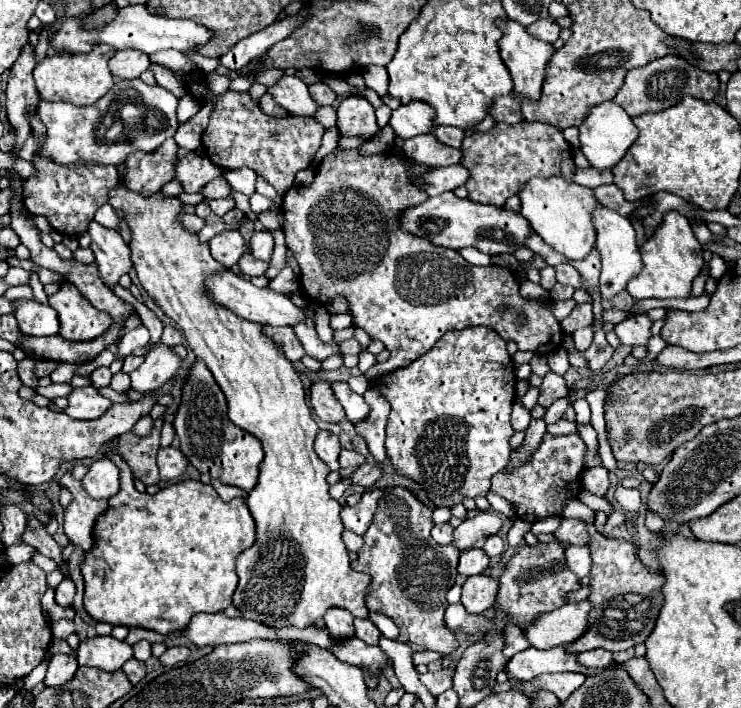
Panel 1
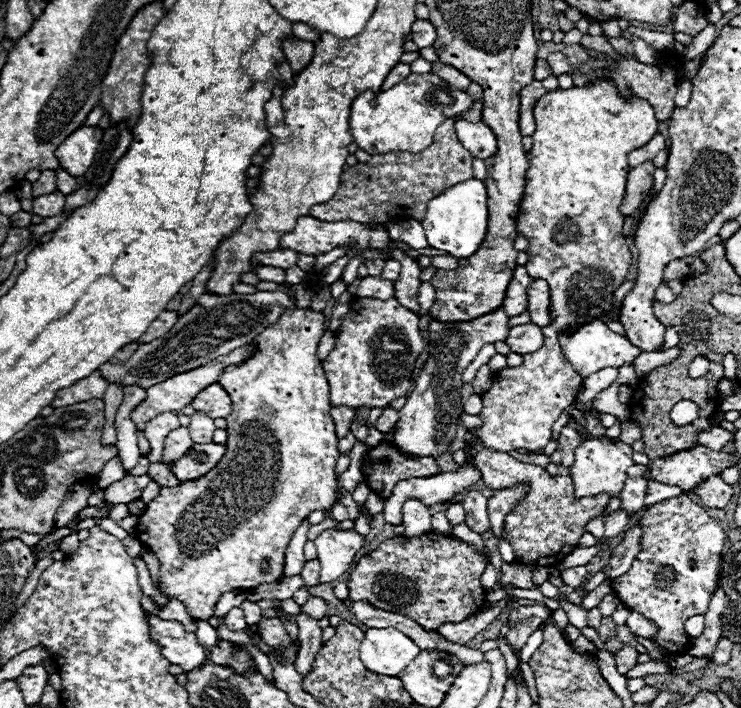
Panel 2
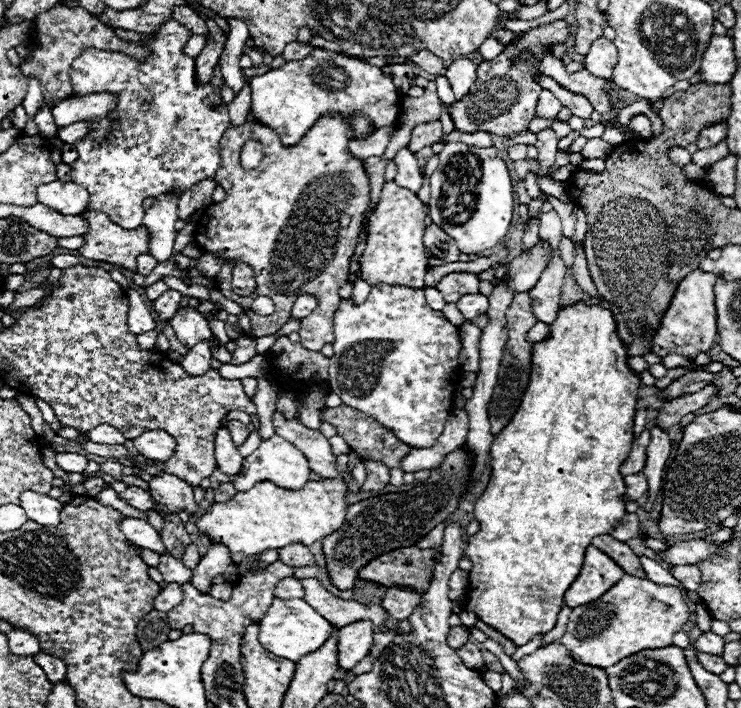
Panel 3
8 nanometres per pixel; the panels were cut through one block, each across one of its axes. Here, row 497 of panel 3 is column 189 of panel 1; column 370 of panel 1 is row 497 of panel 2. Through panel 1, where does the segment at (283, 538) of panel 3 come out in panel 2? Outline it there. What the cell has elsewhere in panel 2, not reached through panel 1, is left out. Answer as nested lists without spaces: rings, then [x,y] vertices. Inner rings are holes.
[[[604,438],[604,440],[586,440],[576,448],[576,460],[570,466],[570,476],[574,480],[574,492],[578,498],[582,496],[596,496],[600,492],[608,492],[610,496],[618,496],[624,488],[628,478],[626,470],[632,466],[632,448],[618,438]]]

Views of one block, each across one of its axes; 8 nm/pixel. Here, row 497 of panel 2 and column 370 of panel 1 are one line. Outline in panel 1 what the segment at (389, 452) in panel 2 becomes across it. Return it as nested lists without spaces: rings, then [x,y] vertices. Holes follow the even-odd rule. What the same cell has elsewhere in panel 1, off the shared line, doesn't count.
[[[484,326],[446,332],[430,352],[412,364],[370,380],[368,386],[388,398],[392,406],[386,452],[394,472],[418,482],[436,508],[452,508],[464,498],[488,496],[490,478],[510,462],[510,438],[514,436],[510,412],[516,400],[516,382],[514,362],[504,338]]]

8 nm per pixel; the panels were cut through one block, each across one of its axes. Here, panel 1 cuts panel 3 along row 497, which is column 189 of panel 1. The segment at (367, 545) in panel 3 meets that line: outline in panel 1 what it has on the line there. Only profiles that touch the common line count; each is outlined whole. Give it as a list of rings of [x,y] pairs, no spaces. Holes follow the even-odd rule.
[[[196,362],[186,378],[182,392],[182,406],[176,410],[174,428],[180,438],[180,450],[188,462],[202,474],[210,474],[222,484],[242,488],[250,492],[256,486],[260,462],[264,460],[264,450],[258,438],[252,438],[248,432],[234,426],[228,418],[226,398],[216,384],[212,372],[204,362]]]

